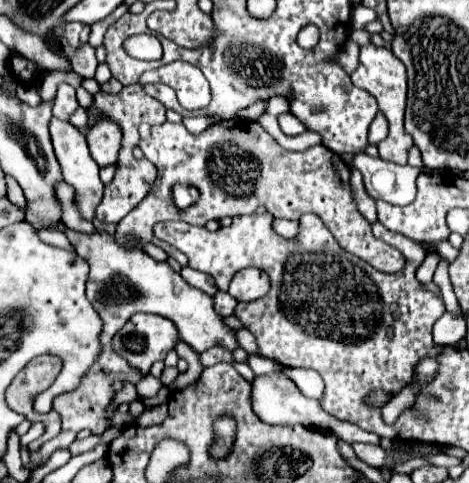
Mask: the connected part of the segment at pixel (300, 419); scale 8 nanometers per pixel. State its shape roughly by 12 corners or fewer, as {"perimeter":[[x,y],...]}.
{"perimeter":[[282,373],[252,383],[252,411],[268,425],[302,425],[348,443],[382,437],[336,421]]}

